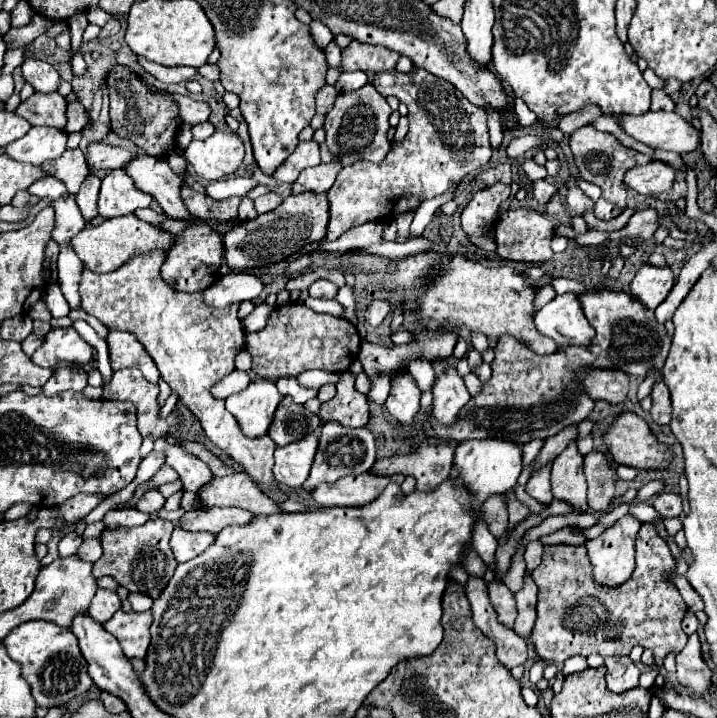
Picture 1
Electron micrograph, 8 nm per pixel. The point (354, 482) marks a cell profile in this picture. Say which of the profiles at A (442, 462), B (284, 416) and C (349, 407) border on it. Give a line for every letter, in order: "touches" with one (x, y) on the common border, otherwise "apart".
A: touches (379, 475)
B: apart
C: apart

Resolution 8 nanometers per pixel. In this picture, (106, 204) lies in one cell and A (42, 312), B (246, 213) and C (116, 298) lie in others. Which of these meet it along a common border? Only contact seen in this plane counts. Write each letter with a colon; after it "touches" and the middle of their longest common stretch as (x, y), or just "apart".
A: apart
B: apart
C: apart

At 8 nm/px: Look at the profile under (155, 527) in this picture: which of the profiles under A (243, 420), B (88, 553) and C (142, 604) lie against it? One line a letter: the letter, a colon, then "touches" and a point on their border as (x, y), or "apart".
A: apart
B: touches (102, 550)
C: touches (142, 594)

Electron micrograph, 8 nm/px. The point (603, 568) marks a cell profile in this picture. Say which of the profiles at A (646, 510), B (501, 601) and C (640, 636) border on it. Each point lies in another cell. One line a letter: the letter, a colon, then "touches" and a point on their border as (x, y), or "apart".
A: touches (635, 517)
B: apart
C: touches (626, 579)

